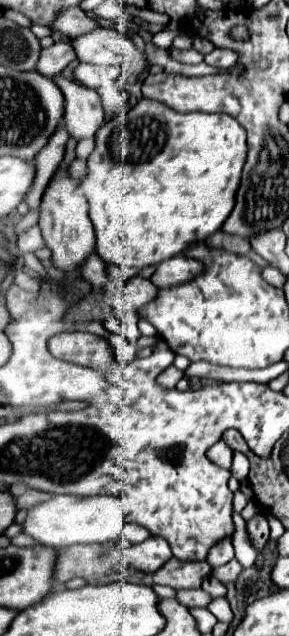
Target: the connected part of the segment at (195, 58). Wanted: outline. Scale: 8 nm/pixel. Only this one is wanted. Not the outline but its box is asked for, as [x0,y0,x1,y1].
[170,48,204,64]

